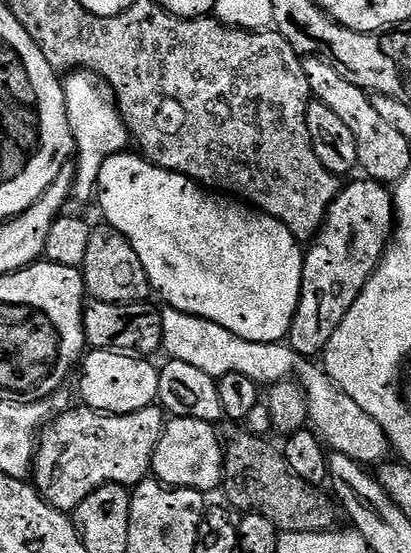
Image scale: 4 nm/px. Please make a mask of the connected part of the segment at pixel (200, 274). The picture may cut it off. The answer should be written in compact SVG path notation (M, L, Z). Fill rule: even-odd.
M124 152L114 154L101 164L99 173L99 185L97 187L97 202L103 209L106 225L112 226L117 232L121 232L133 244L133 252L141 256L141 264L145 264L145 272L151 281L152 291L163 293L166 305L173 310L180 310L183 314L192 314L198 318L209 320L213 324L221 324L221 328L229 328L241 340L250 342L283 342L291 333L291 325L295 319L295 313L299 307L299 297L301 296L301 284L303 283L303 260L305 250L300 239L293 236L293 232L281 220L255 209L254 206L243 200L236 200L231 196L224 196L219 192L212 192L192 178L187 178L183 174L178 174L172 170L166 170L155 165L154 162L147 161L142 153Z

